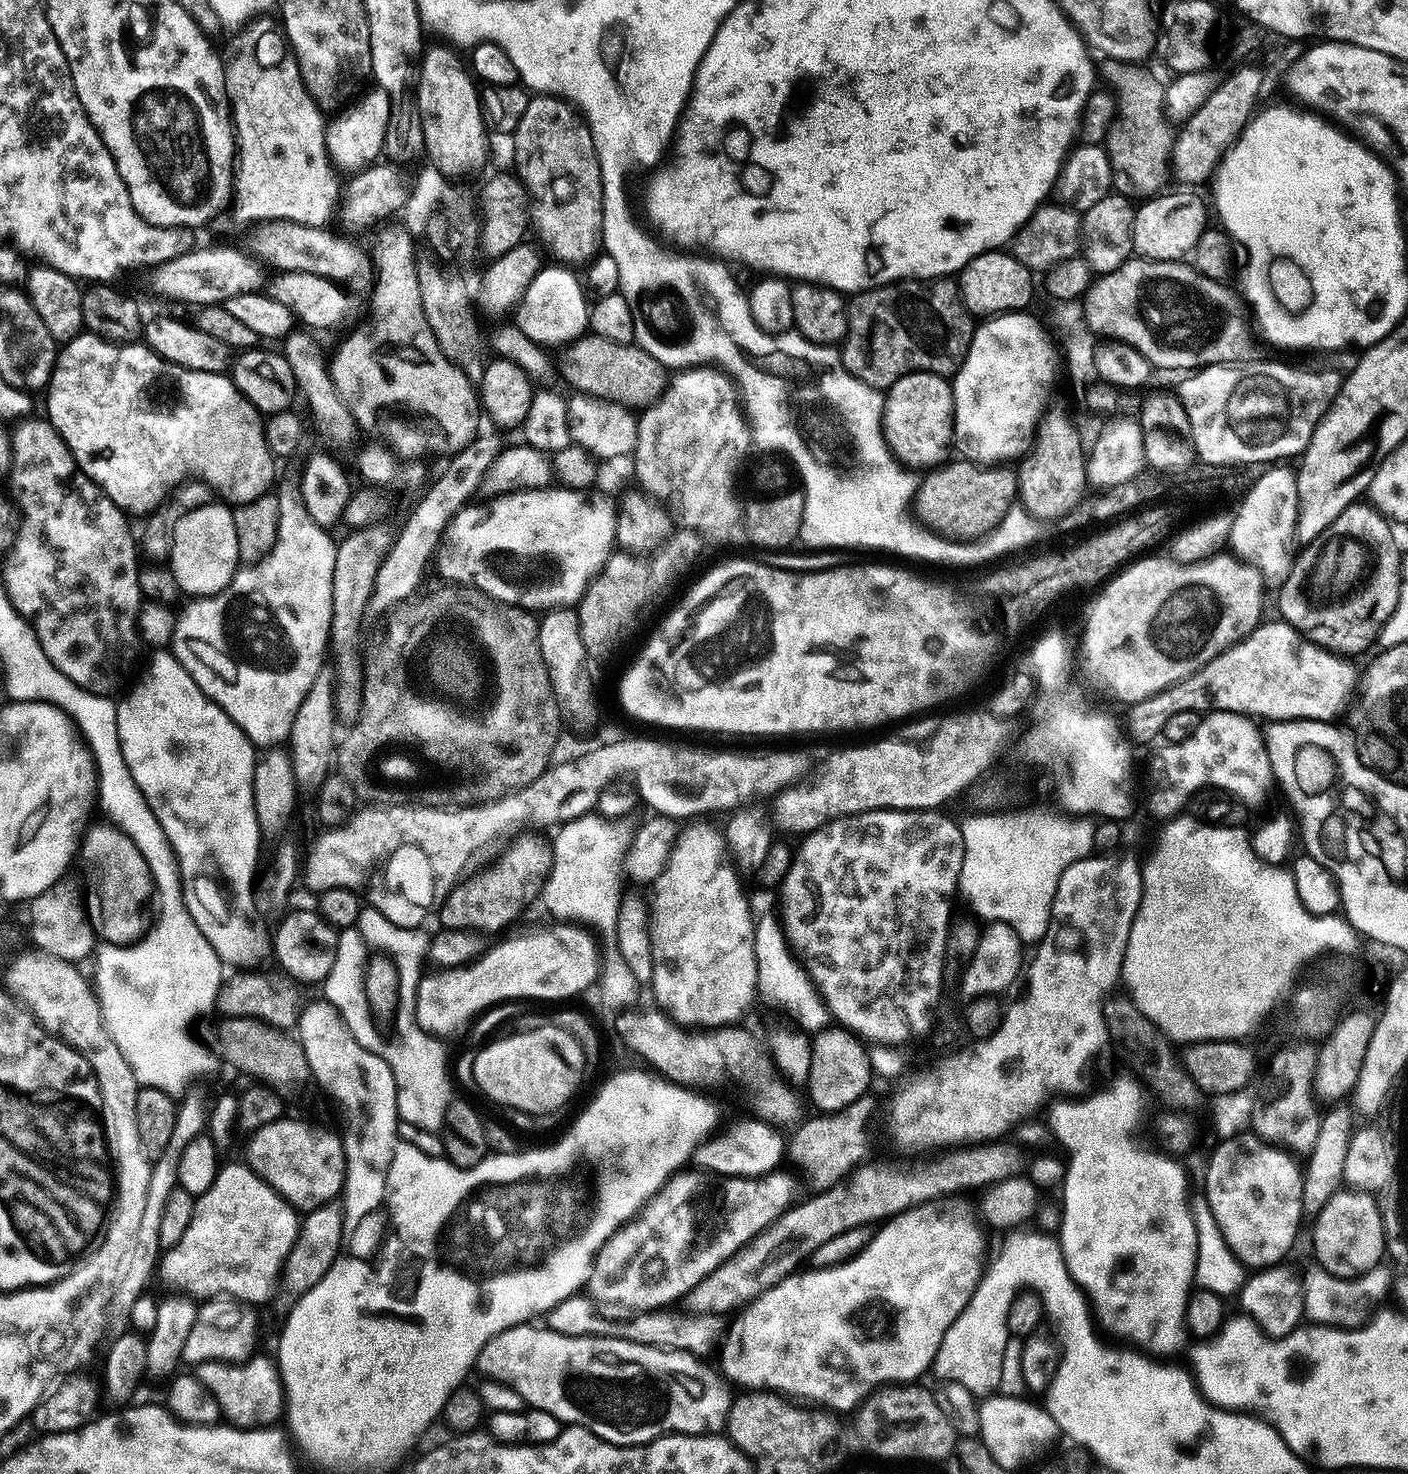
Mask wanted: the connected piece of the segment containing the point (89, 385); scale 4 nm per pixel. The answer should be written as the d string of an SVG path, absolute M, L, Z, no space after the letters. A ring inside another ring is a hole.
M81 334L59 349L46 395L47 423L64 439L76 465L125 514L153 512L173 490L191 480L207 484L213 493L221 492L232 506L250 502L271 489L277 461L268 448L265 421L236 388L231 375L192 370L163 360L144 342L109 344L99 336Z

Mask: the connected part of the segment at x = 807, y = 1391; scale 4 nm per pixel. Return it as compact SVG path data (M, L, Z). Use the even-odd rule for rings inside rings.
M929 1202L921 1204L918 1208L910 1208L907 1212L898 1213L897 1216L883 1221L875 1229L872 1241L852 1259L830 1268L811 1270L812 1272L801 1271L799 1274L790 1275L782 1282L778 1282L774 1287L765 1288L755 1300L743 1305L742 1311L744 1313L732 1324L732 1337L728 1340L728 1352L732 1356L728 1356L724 1360L724 1368L722 1367L723 1375L729 1381L737 1380L742 1386L741 1389L775 1390L781 1394L797 1392L798 1395L805 1396L805 1398L800 1397L805 1401L815 1402L820 1406L827 1406L837 1413L848 1411L848 1413L851 1413L861 1403L860 1384L865 1384L868 1390L875 1390L881 1386L919 1381L921 1379L919 1376L924 1371L926 1373L929 1371L932 1359L936 1356L936 1351L946 1334L946 1330L952 1328L952 1323L956 1321L958 1314L962 1314L962 1310L970 1302L970 1298L976 1294L976 1287L979 1286L986 1271L986 1259L984 1260L985 1241L981 1239L978 1242L974 1242L974 1227L958 1228L957 1209L948 1208L945 1212L940 1212L940 1206L939 1203ZM800 1308L813 1308L814 1311L821 1312L824 1315L824 1321L820 1324L821 1330L824 1331L824 1345L821 1348L819 1334L807 1332L808 1324L800 1317ZM819 1352L824 1355L824 1384L820 1384L820 1376L816 1373L816 1364L812 1361L812 1356L818 1355Z

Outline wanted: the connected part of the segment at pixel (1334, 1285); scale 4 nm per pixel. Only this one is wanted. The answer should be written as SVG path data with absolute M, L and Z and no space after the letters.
M1312 1266L1302 1276L1304 1294L1304 1316L1313 1325L1329 1328L1359 1328L1368 1323L1377 1311L1380 1299L1390 1292L1390 1276L1384 1273L1383 1267L1375 1268L1365 1276L1356 1276L1352 1280L1344 1280L1340 1276L1332 1276L1324 1268Z

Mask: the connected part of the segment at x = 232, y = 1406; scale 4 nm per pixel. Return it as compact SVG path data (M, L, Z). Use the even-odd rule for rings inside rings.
M259 1354L243 1362L221 1362L211 1360L195 1365L194 1375L214 1394L220 1406L221 1417L233 1428L251 1430L253 1428L271 1429L276 1419L286 1412L284 1385L277 1365Z

